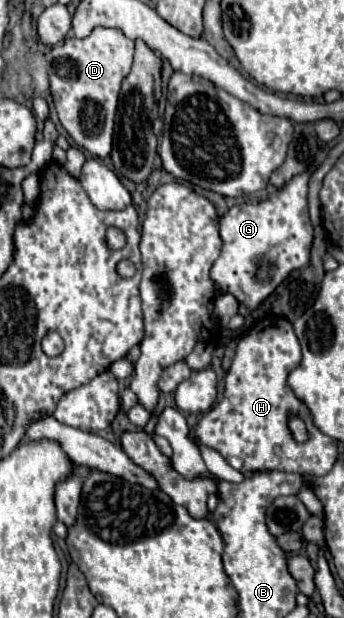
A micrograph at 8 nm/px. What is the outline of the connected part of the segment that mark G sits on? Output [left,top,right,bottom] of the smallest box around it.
[210,172,312,308]

